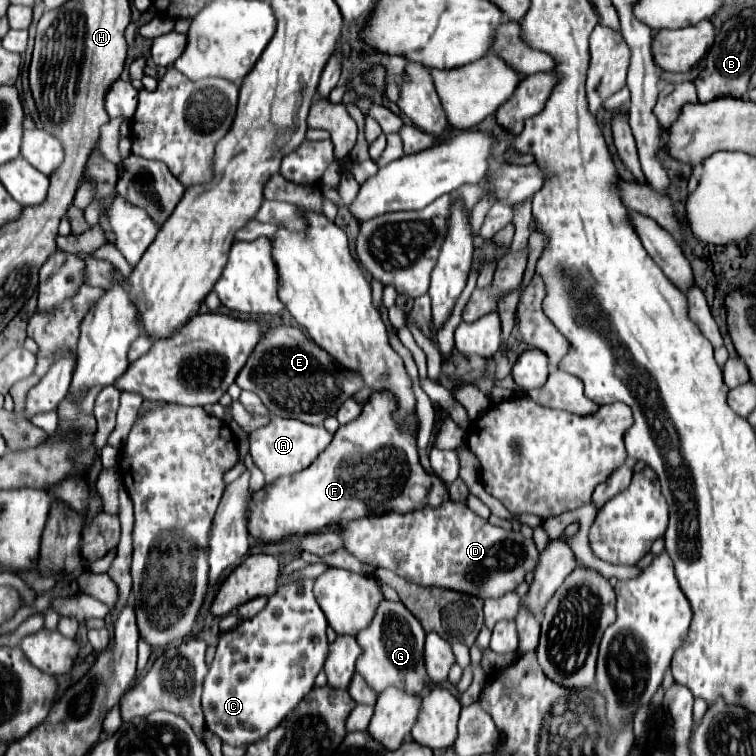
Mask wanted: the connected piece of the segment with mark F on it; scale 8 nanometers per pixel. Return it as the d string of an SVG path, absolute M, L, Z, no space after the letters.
M374 392L364 404L362 414L354 422L340 426L330 446L306 470L290 476L286 486L278 478L278 482L258 490L250 502L250 536L276 542L282 536L316 532L340 520L444 502L448 492L442 488L440 478L430 476L418 460L418 416L412 414L404 424L398 424L394 418L396 410L398 400L394 394Z

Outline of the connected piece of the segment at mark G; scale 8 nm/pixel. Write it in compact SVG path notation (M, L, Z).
M382 600L376 608L376 614L370 626L358 632L356 640L362 648L362 660L358 660L358 674L366 678L366 682L376 690L382 692L386 686L402 686L410 694L420 694L424 688L424 662L422 662L422 646L424 646L426 632L422 630L418 618L402 604L394 600Z

